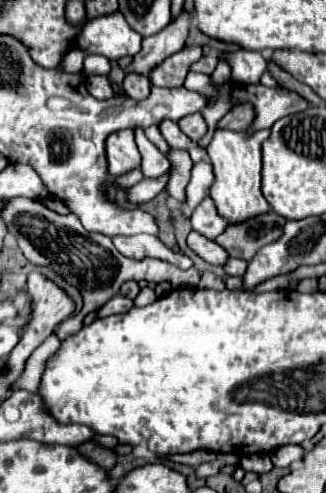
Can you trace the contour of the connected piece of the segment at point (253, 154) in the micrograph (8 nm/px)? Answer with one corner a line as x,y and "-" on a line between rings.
220,129
214,133
212,143
206,149
214,167
214,183
210,185
208,195
212,197
218,215
228,223
242,223
270,211
270,205
260,191
260,147
268,135
268,129
254,135
228,133
228,129

